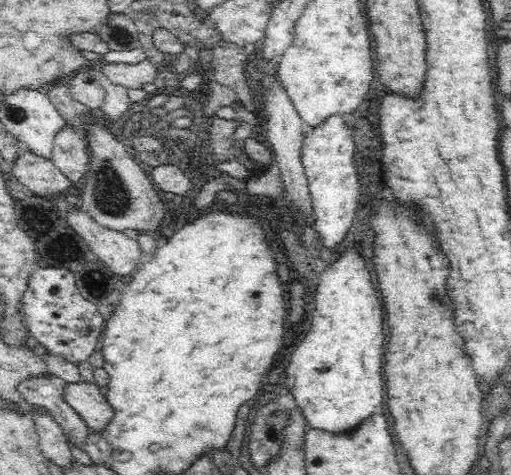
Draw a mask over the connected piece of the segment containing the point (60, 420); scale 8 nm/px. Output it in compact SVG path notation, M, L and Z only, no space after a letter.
M54 375L36 376L17 384L21 399L30 405L43 407L63 430L67 441L84 448L90 430L85 420L63 399L65 382Z

